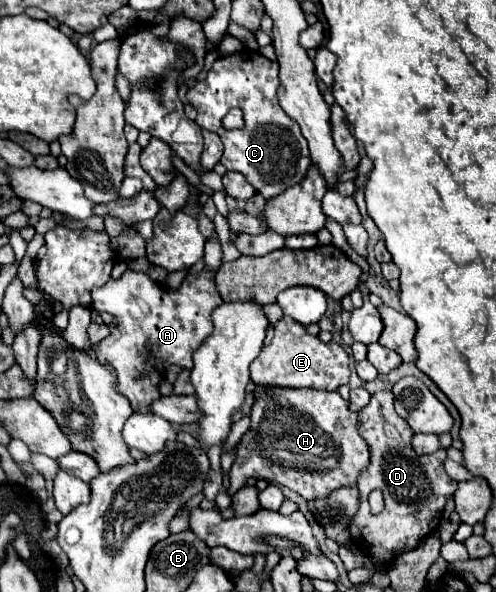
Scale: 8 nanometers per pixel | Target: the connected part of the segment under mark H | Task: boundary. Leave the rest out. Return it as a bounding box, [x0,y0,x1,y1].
[229,389,369,501]

